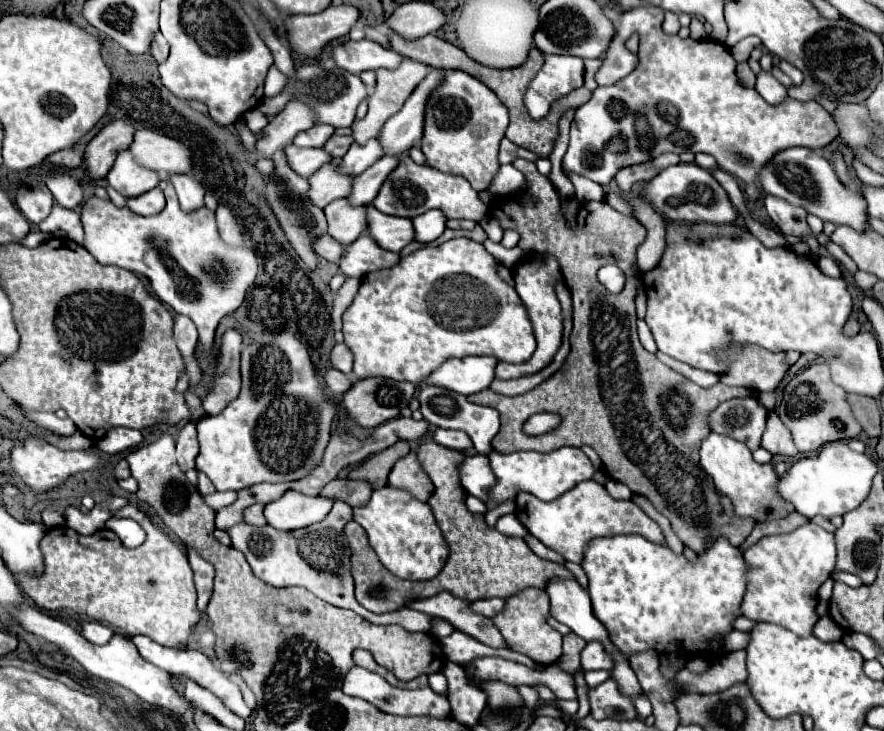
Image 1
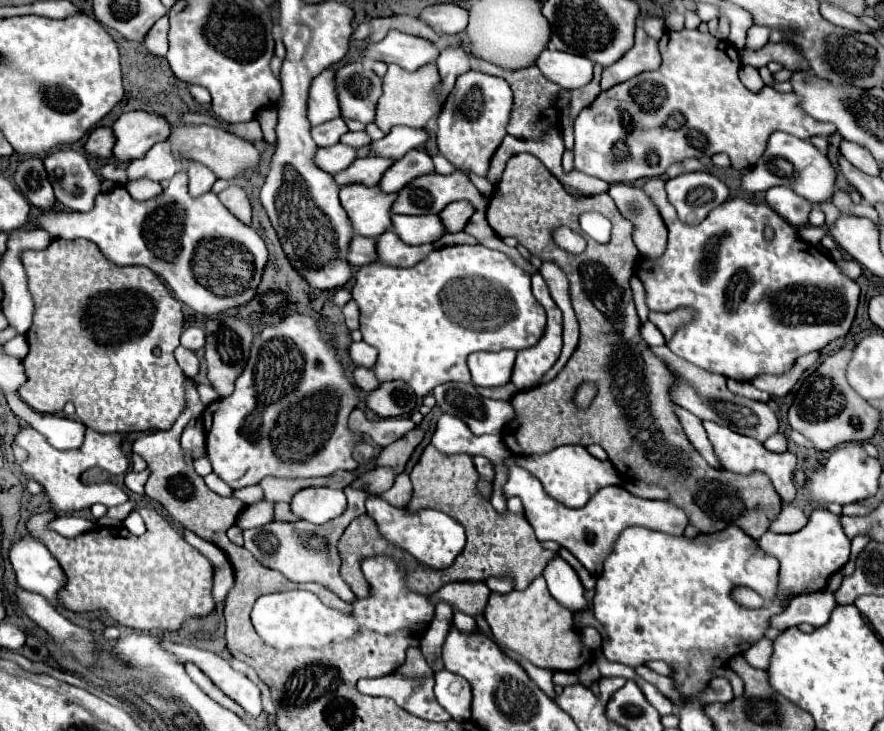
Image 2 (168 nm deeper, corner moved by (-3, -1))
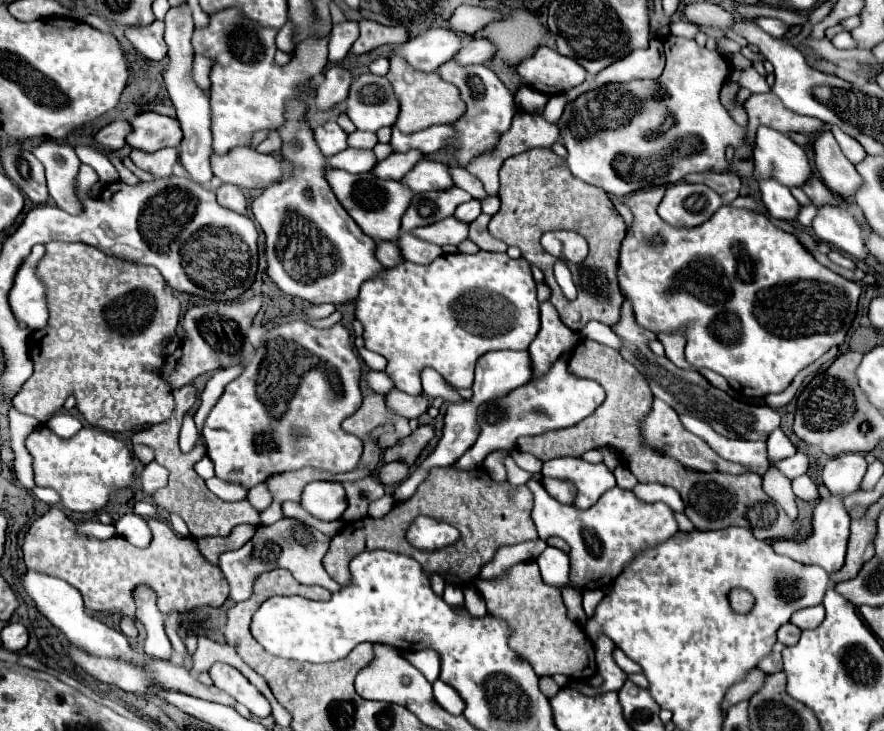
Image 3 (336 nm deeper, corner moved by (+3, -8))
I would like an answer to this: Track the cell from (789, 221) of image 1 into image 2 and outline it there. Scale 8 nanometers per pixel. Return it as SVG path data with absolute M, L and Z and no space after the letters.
M771 187L767 191L767 203L793 227L803 227L809 223L807 217L813 205L789 187Z

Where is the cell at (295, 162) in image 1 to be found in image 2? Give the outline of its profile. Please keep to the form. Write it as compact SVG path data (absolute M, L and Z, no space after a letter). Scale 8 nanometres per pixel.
M343 143L319 149L315 155L315 161L319 163L319 167L323 167L325 171L331 171L333 175L347 169L355 159L357 159L357 149Z

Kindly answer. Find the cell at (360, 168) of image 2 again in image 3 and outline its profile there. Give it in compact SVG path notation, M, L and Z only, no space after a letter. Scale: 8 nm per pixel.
M409 150L407 154L395 152L389 158L385 158L383 162L377 162L377 166L373 166L371 174L377 174L377 178L381 178L381 180L401 180L421 158L423 156L417 150Z

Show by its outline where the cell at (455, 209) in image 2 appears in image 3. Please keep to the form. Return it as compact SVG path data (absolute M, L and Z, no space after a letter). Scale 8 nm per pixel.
M471 200L471 202L465 202L465 204L461 204L461 206L457 206L457 210L455 210L455 218L459 220L459 222L473 222L477 216L481 214L481 204L479 204L479 200Z

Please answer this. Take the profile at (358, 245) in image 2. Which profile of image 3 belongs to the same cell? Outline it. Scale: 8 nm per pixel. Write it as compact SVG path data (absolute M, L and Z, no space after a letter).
M379 242L375 248L375 258L381 262L383 268L393 268L399 262L403 262L403 258L393 242Z

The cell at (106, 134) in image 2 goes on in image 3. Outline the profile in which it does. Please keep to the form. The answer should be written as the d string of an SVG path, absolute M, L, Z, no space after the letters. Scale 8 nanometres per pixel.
M121 120L121 122L113 122L105 128L101 128L97 134L95 134L95 142L101 144L105 150L113 152L113 150L119 150L125 146L125 136L131 132L131 126L129 122Z

